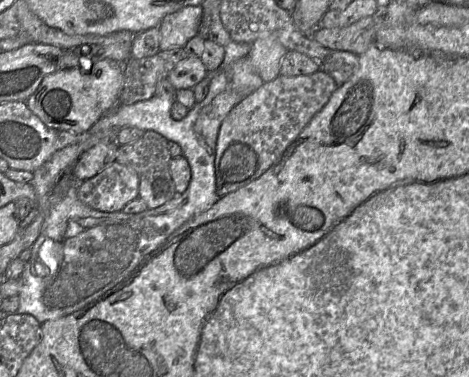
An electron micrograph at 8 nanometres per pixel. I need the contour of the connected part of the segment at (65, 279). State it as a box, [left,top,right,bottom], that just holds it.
[17,56,262,324]

